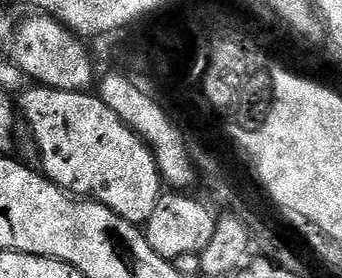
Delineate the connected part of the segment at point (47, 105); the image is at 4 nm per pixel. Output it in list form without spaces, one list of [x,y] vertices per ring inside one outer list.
[[[32,85],[19,92],[18,119],[23,130],[24,127],[28,130],[28,151],[40,158],[38,170],[44,178],[73,197],[106,205],[106,209],[118,213],[118,217],[126,221],[137,225],[147,224],[162,194],[162,180],[156,158],[151,147],[124,124],[96,93]]]

